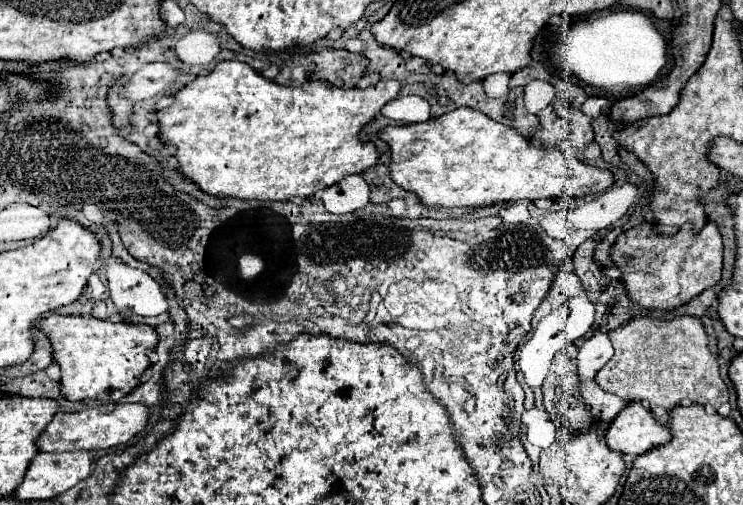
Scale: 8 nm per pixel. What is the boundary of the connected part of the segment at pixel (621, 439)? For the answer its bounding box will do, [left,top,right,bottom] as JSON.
[605,402,671,456]

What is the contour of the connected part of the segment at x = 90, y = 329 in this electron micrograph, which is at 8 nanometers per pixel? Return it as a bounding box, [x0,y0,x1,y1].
[39,314,159,402]

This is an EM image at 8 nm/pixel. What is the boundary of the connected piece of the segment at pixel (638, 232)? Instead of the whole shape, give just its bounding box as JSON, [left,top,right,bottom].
[611,220,723,310]

